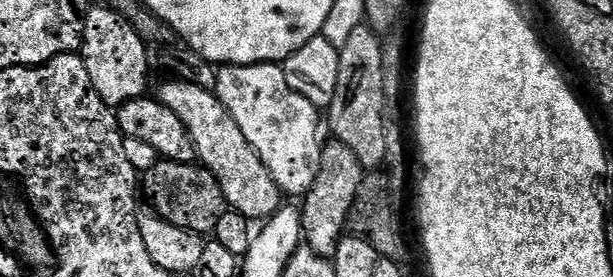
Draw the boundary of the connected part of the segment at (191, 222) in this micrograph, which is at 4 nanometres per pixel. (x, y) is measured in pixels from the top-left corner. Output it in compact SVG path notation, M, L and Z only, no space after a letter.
M158 161L151 170L145 171L144 186L146 182L146 198L155 204L153 213L165 222L171 222L185 230L197 231L199 218L202 222L210 222L210 226L217 228L220 216L224 216L228 209L226 197L220 184L214 179L214 174L198 164L188 162Z

